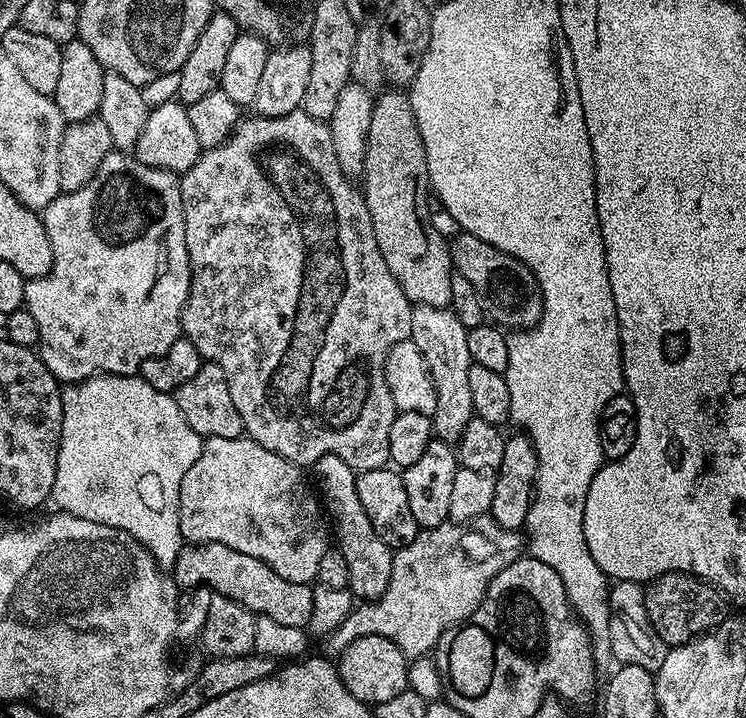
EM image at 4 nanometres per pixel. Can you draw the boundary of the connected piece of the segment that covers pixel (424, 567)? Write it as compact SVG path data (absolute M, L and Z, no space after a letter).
M449 522L437 528L426 528L417 531L414 542L395 549L392 554L393 570L385 592L371 602L364 602L368 604L362 605L361 608L360 605L353 607L345 620L327 635L329 650L333 654L339 654L344 652L346 646L350 646L350 642L358 638L381 636L390 638L390 642L394 642L394 646L398 646L398 650L402 650L402 654L409 658L424 656L427 652L429 655L436 645L441 643L445 633L471 618L476 607L482 602L492 579L507 564L519 560L522 555L522 536L519 531L508 532L497 524L484 523L479 526L465 526Z

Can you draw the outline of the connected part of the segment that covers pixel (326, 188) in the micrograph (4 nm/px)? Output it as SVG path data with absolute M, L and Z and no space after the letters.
M302 110L281 116L261 116L241 119L237 129L227 142L217 148L206 148L200 157L180 176L182 206L186 222L186 250L192 267L192 281L182 310L180 331L183 339L198 346L205 361L222 366L226 382L230 386L230 398L242 414L242 422L248 439L277 452L282 458L297 466L312 466L326 454L337 455L357 473L383 468L389 463L390 426L398 411L384 377L384 360L398 342L412 335L412 309L414 305L402 294L402 286L390 274L382 250L378 250L378 238L374 238L374 226L370 222L368 207L361 189L344 175L334 154L334 142L325 121L310 118Z

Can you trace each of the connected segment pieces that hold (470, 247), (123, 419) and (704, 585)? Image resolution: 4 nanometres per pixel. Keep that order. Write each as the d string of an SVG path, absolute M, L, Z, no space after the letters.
M463 230L451 237L450 251L453 269L462 278L467 278L470 286L474 286L474 290L478 290L480 299L489 309L497 308L498 311L512 316L515 312L522 311L528 304L529 321L539 320L544 309L544 300L540 297L538 282L532 279L532 272L521 260Z
M101 374L89 376L87 380L68 382L63 385L62 398L62 434L60 435L60 449L58 450L58 466L54 474L54 486L51 499L56 500L56 508L62 512L69 512L72 516L86 518L86 522L102 522L102 526L114 526L126 534L130 534L154 557L156 563L165 570L175 569L176 559L182 547L180 534L180 487L182 478L186 478L186 470L198 462L198 454L202 450L204 440L194 430L190 430L190 422L182 418L182 410L178 410L175 399L162 390L154 390L150 382L146 382L139 374L131 376L109 376Z
M667 572L647 581L644 588L644 613L648 625L669 646L685 644L717 628L729 615L727 606L725 597L712 585L686 572Z

